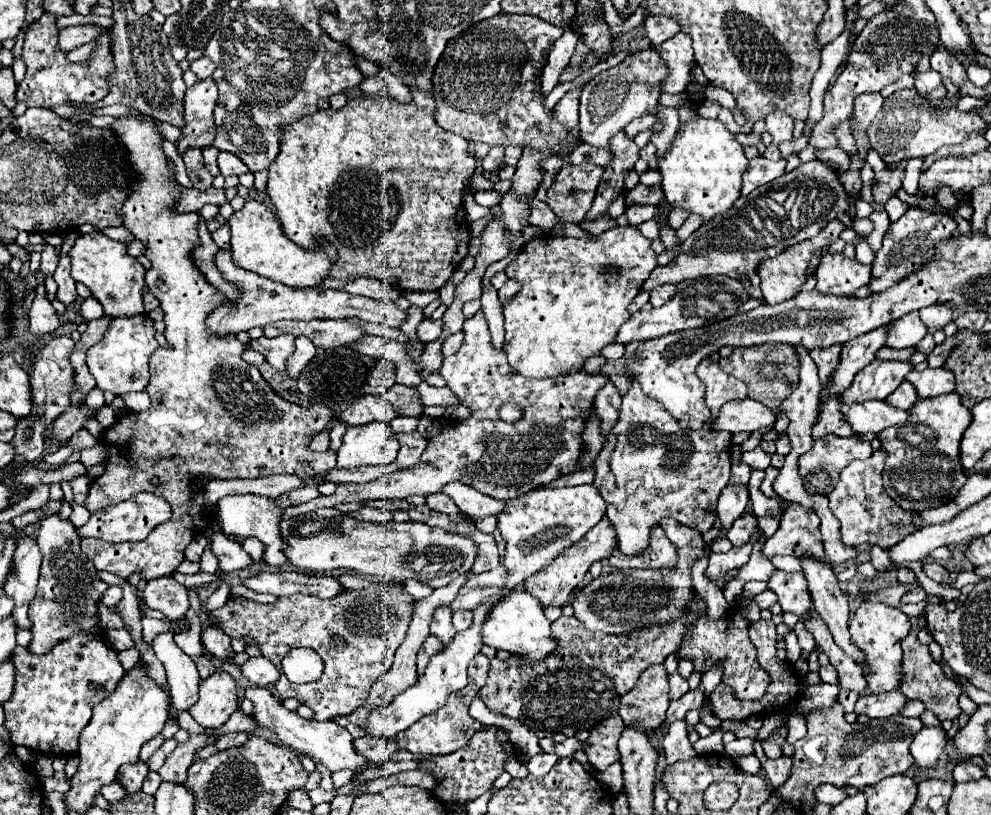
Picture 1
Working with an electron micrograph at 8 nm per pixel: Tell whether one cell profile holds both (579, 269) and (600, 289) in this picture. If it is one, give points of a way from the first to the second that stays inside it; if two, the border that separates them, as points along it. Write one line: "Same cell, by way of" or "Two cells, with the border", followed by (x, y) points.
Same cell, by way of (590, 274), (588, 287)

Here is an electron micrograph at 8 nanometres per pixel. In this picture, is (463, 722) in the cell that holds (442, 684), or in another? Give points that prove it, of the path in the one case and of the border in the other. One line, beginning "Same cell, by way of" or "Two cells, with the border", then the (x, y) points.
Two cells, with the border (417, 721), (422, 716), (444, 707), (447, 697), (452, 692), (464, 689), (464, 686), (467, 684), (467, 669), (472, 658)

